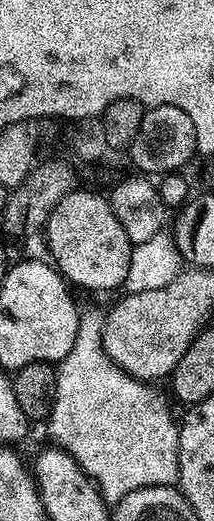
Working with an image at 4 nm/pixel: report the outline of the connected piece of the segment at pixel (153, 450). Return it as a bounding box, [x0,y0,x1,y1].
[46,310,180,505]

